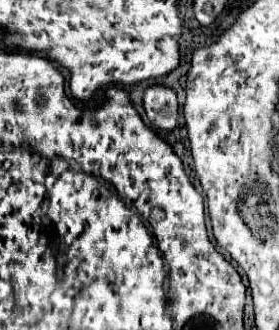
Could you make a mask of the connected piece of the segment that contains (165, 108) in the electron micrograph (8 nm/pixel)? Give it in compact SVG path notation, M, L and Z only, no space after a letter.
M149 86L143 96L145 112L159 130L173 130L177 124L177 96L169 86Z

